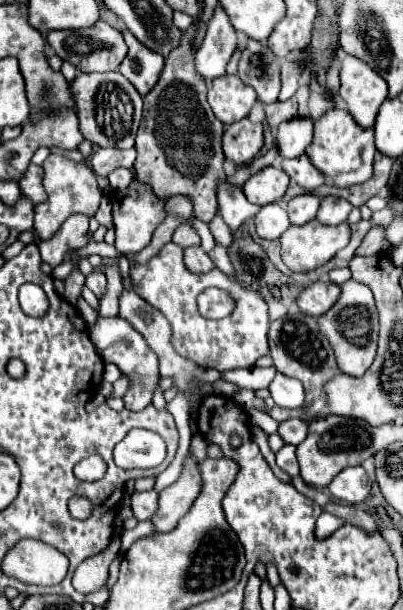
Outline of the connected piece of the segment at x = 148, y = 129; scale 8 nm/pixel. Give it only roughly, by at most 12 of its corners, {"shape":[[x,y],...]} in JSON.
{"shape":[[200,16],[144,96],[132,172],[218,212],[224,124],[194,66]]}

